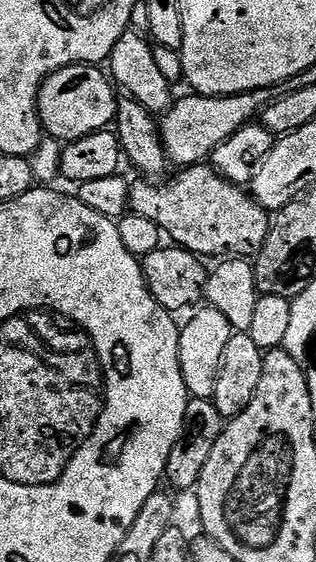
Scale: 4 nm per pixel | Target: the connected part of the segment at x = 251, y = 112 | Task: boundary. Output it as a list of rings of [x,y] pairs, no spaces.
[[[256,89],[252,93],[235,93],[229,97],[191,95],[175,102],[159,122],[160,138],[169,162],[176,167],[187,167],[207,162],[222,142],[234,131],[249,124],[273,100],[272,89]]]

